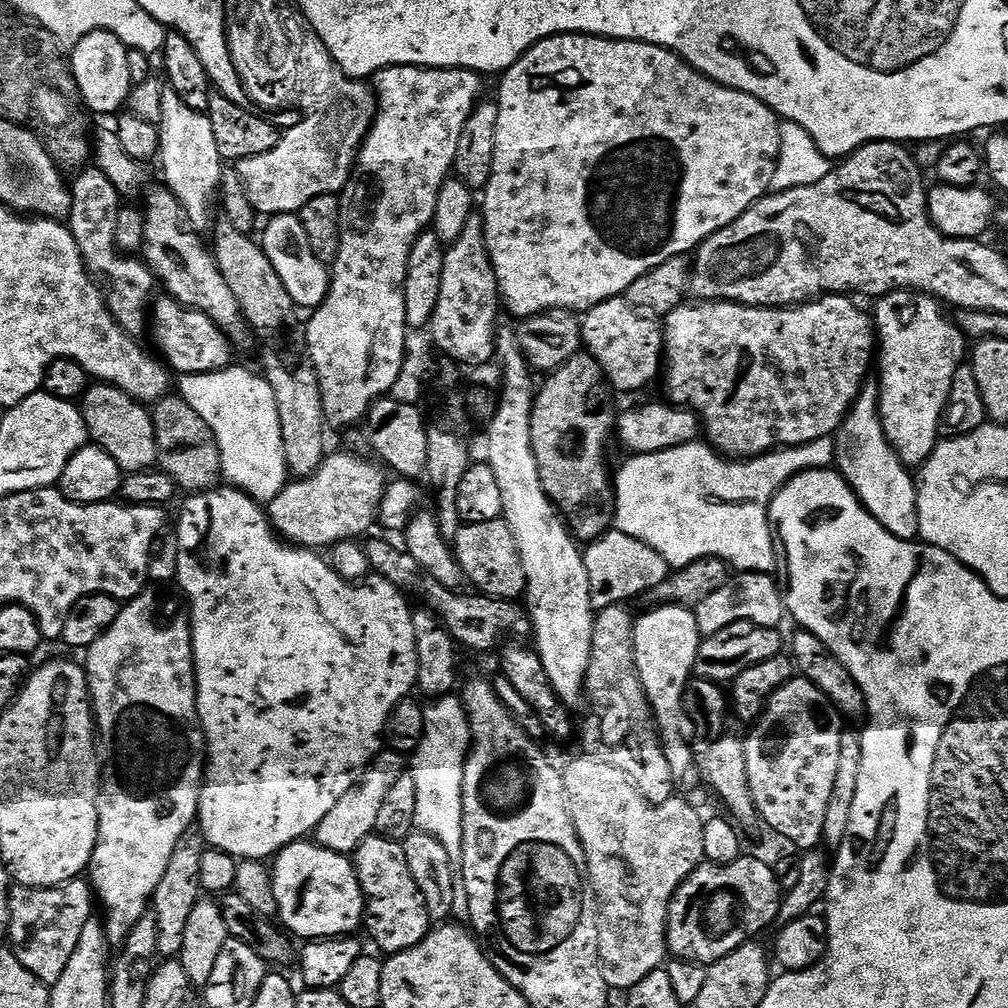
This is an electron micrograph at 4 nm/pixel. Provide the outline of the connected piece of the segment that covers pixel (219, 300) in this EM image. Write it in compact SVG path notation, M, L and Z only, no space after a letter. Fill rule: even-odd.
M167 187L156 188L142 203L144 214L144 246L142 259L152 275L165 288L167 295L185 308L206 314L228 335L233 345L240 346L250 340L248 323L240 313L238 298L226 286L226 278L216 265L211 251L199 240L195 231L186 230L183 206ZM184 230L186 232L184 232Z

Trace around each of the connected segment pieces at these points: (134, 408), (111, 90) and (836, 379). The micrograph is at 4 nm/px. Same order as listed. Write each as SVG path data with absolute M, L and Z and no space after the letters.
M96 382L85 389L78 407L84 419L87 439L110 454L110 458L118 462L121 473L147 472L157 467L159 452L152 412L140 401L118 390L115 384Z
M94 30L94 34L86 34L86 38L71 45L72 73L89 113L108 116L111 112L119 113L119 108L123 109L127 105L128 96L134 87L132 60L128 56L131 56L130 49L113 32L106 30Z
M829 294L786 308L757 308L754 304L737 304L731 300L701 300L681 304L662 324L664 330L662 381L664 380L664 388L668 391L667 399L678 408L689 408L691 412L695 412L700 418L707 443L711 444L720 455L729 458L762 456L777 448L793 448L799 444L814 442L818 438L832 436L839 430L840 423L856 401L856 395L869 379L868 367L871 364L873 367L874 353L878 348L878 333L873 317L869 313L867 316L852 300L855 299L844 294Z

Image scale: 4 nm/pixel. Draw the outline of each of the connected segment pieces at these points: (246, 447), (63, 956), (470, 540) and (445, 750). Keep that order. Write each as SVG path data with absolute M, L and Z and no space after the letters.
M232 371L180 376L178 392L216 435L223 479L253 500L267 502L273 500L290 480L274 390L270 390L263 375Z
M84 878L56 888L13 887L6 940L18 962L22 962L22 966L26 966L26 970L44 984L56 984L58 978L62 978L62 970L66 970L66 962L70 962L70 954L74 954L74 946L78 946L82 926L93 919L92 904L94 908L94 893L89 881Z
M504 519L477 524L465 523L456 535L454 551L456 561L462 566L467 583L469 585L472 583L477 593L497 600L514 601L519 601L525 595L522 558L518 554L514 534L510 534L510 526Z
M456 694L433 699L424 709L422 742L410 760L410 775L418 789L416 828L438 838L454 866L462 858L462 774L471 747L472 731L463 699Z

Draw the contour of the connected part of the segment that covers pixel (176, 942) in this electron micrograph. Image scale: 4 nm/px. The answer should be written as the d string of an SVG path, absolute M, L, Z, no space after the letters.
M189 830L186 834L182 834L182 838L178 838L178 846L174 846L174 854L170 854L170 866L166 866L166 874L162 874L162 882L158 882L158 890L152 896L150 912L157 922L157 950L161 957L176 958L182 950L186 921L190 918L196 903L202 898L198 866L202 862L205 850L206 841L203 832Z

